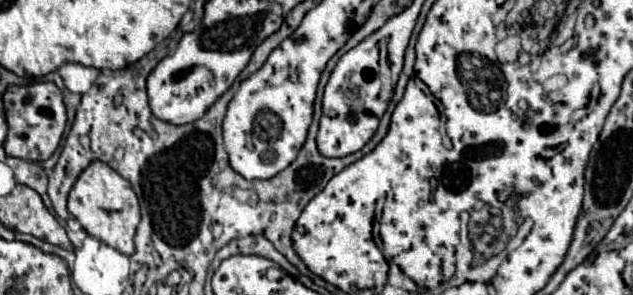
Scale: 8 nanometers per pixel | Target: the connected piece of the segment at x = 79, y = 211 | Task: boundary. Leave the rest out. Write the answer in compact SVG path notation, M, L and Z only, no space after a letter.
M93 161L77 179L69 193L69 213L83 225L83 229L91 237L99 237L105 245L119 249L125 255L135 253L135 231L141 221L139 201L129 181L125 181L119 173L115 173L109 165L101 161Z

